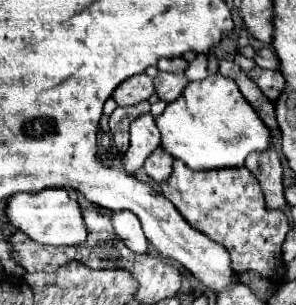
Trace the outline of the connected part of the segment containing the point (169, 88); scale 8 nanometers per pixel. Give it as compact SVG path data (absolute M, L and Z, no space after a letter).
M158 72L156 78L154 78L154 88L156 88L156 94L162 102L174 102L182 90L186 88L188 84L188 78L184 74L168 74L168 72Z

